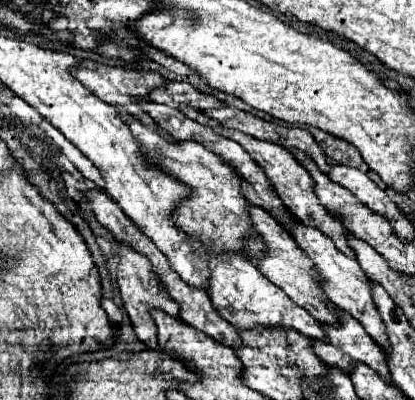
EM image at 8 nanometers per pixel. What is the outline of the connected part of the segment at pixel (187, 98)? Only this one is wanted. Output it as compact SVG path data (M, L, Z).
M168 82L166 88L152 90L150 96L152 96L152 102L158 102L158 104L168 104L174 108L190 106L198 112L222 106L222 102L218 98L214 98L210 94L202 94L186 82Z

